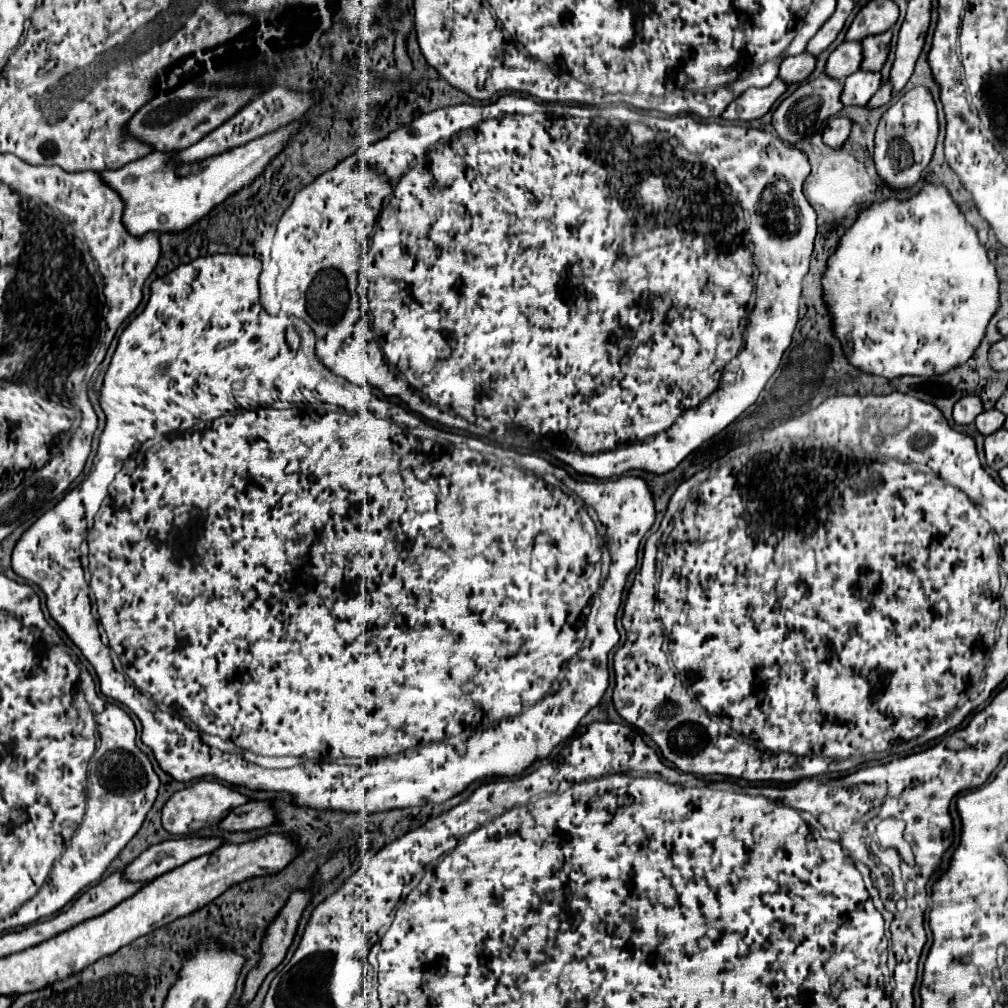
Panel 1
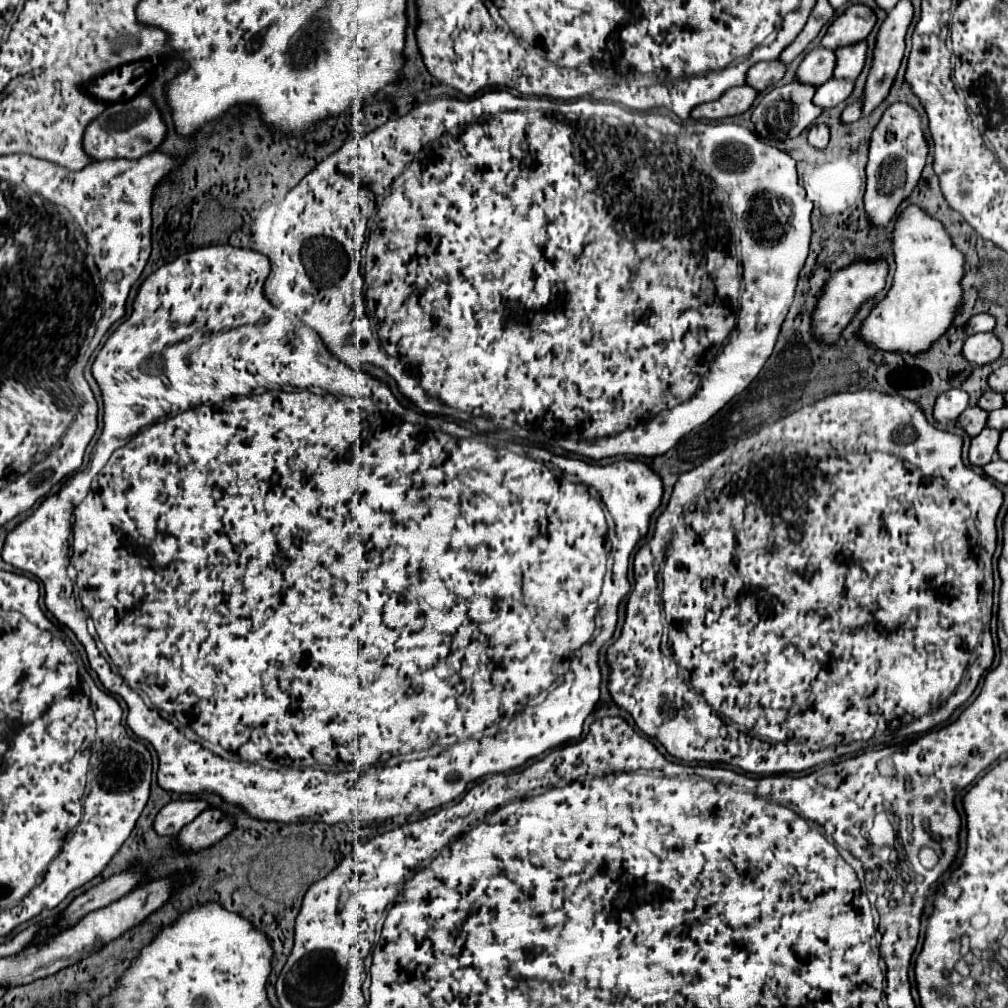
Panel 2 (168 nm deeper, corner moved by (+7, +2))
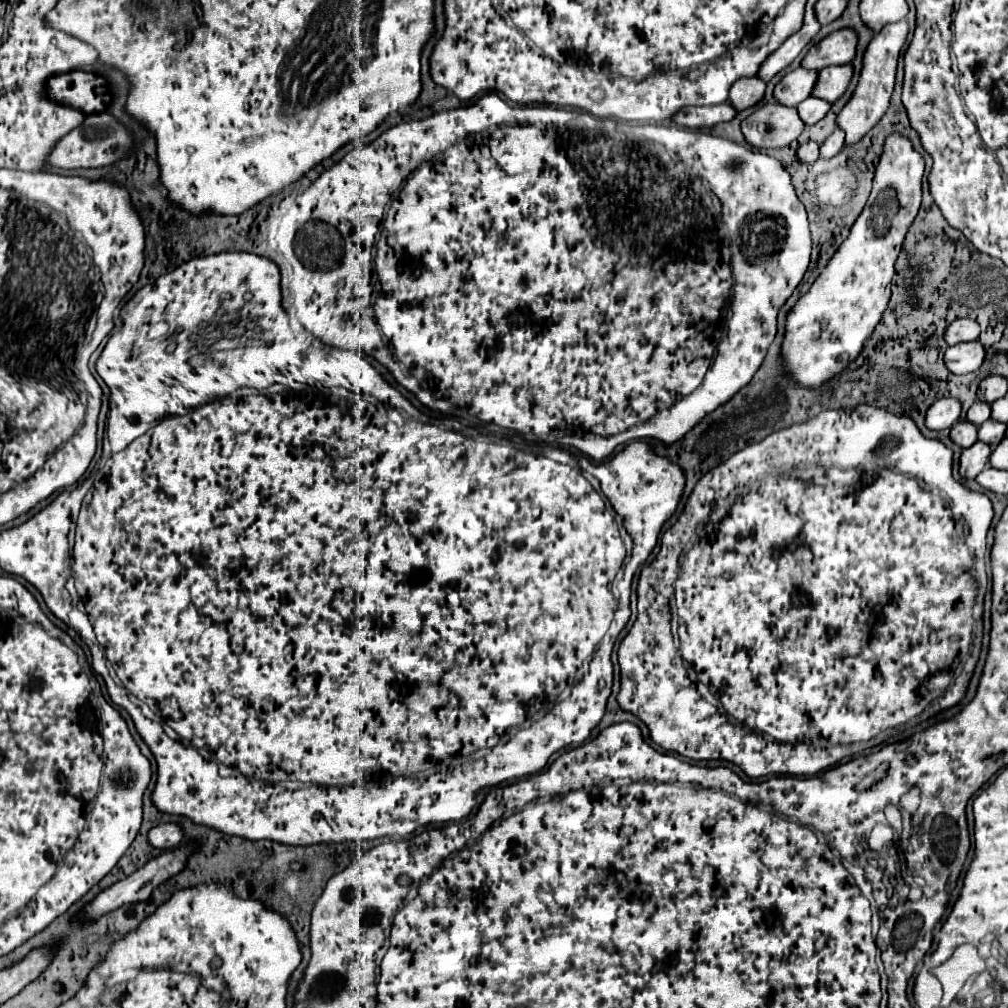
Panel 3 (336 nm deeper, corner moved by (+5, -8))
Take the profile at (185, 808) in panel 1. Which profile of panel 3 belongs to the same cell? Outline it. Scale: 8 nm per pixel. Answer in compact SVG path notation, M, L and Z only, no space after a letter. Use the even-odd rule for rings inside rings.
M161 823L147 833L147 841L157 849L173 849L181 843L183 831L175 823Z

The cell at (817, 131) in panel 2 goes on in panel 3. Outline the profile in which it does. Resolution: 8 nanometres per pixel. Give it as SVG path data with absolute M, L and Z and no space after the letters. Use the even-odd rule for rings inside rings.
M809 141L809 143L797 147L797 159L801 163L813 163L813 161L817 161L817 157L819 157L819 143Z

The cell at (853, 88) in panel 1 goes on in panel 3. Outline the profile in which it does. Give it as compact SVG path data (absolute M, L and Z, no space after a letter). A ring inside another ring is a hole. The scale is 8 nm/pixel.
M807 97L803 103L797 105L797 111L799 111L799 117L805 125L813 125L817 123L819 119L823 119L829 111L831 103L823 103L821 99L815 99L815 97Z

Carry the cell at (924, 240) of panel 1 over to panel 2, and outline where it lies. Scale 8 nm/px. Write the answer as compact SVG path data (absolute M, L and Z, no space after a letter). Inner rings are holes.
M909 205L895 223L891 233L891 247L895 259L895 279L887 295L871 309L867 319L857 331L861 341L877 351L897 353L897 355L919 355L933 347L937 339L941 339L949 329L953 319L961 313L963 307L963 287L961 279L965 277L965 255L953 245L949 233L941 225L939 219L933 219L925 209L917 205Z

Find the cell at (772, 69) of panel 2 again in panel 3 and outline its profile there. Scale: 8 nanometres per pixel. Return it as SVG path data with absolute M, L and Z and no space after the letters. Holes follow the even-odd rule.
M745 77L745 79L737 79L731 85L727 101L741 111L757 105L763 99L763 93L765 93L765 81L761 81L759 77Z

